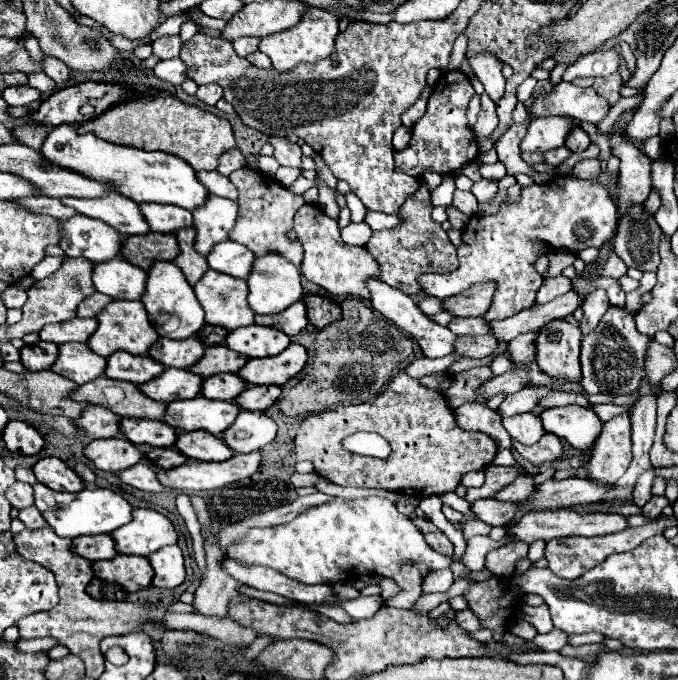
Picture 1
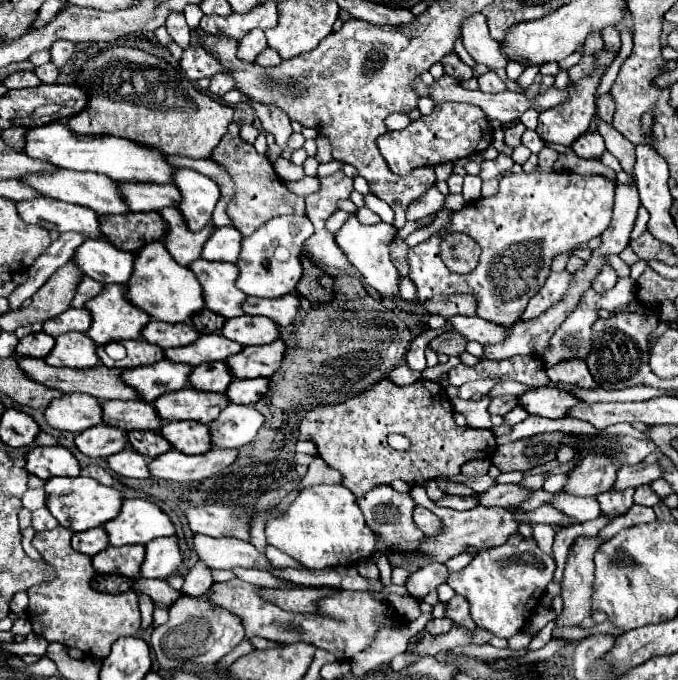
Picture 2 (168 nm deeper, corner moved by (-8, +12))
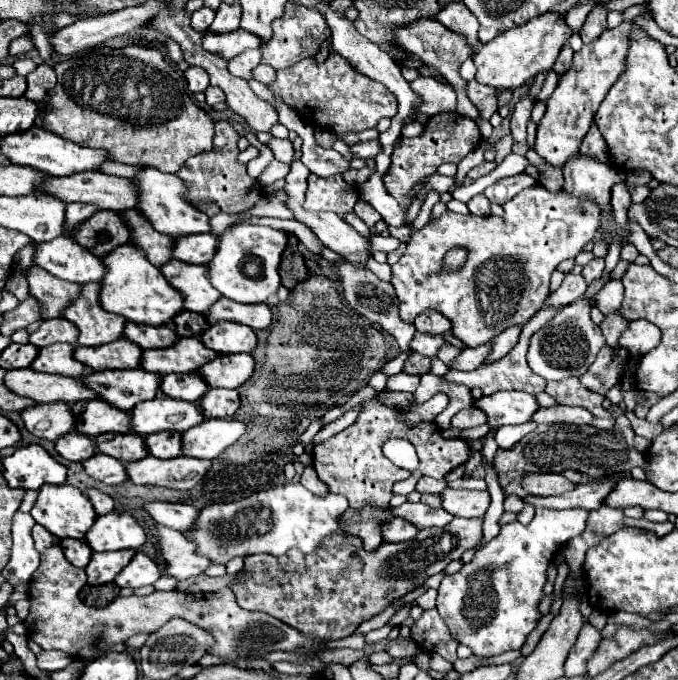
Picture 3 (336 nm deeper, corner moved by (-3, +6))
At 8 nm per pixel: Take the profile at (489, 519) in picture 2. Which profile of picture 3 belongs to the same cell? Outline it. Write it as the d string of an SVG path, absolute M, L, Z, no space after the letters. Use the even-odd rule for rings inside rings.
M454 518L444 528L420 530L408 542L384 542L374 552L366 552L356 536L330 534L324 538L322 548L310 554L290 550L282 556L246 556L244 576L236 578L230 590L240 608L266 612L314 640L338 640L350 636L360 622L382 614L394 600L404 598L430 576L442 572L464 550L476 546L480 538L480 518Z

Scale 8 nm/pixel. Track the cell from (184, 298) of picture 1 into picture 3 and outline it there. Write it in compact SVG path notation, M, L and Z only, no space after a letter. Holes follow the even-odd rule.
M124 244L114 248L110 254L102 258L106 274L100 280L100 306L106 312L114 312L124 316L130 322L136 324L148 324L148 326L158 326L166 324L172 320L178 310L182 310L182 296L160 276L160 270L152 266L142 254L132 244Z

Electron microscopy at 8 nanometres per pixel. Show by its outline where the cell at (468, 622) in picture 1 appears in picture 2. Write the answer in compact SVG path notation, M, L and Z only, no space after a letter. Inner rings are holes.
M455 596L453 600L447 602L447 614L445 616L451 618L457 626L463 626L469 630L475 628L475 622L471 618L471 610L469 610L469 602L463 596Z

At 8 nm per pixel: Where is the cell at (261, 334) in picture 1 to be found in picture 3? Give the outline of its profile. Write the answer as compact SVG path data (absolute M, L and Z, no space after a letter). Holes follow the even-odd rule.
M220 322L200 334L200 342L218 354L252 352L256 348L256 334L248 326L236 322Z

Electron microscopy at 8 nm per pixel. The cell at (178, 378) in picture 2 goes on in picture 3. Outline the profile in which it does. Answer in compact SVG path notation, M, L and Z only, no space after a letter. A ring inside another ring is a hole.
M142 368L134 370L102 370L88 372L80 378L100 400L110 406L130 412L138 402L152 400L158 394L158 374L150 374Z

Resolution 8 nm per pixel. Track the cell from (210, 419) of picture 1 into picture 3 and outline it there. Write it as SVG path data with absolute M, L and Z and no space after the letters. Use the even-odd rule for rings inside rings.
M166 396L140 402L130 412L132 432L136 432L138 436L148 436L148 434L162 432L162 430L184 432L200 424L202 420L204 416L196 404L166 398Z

